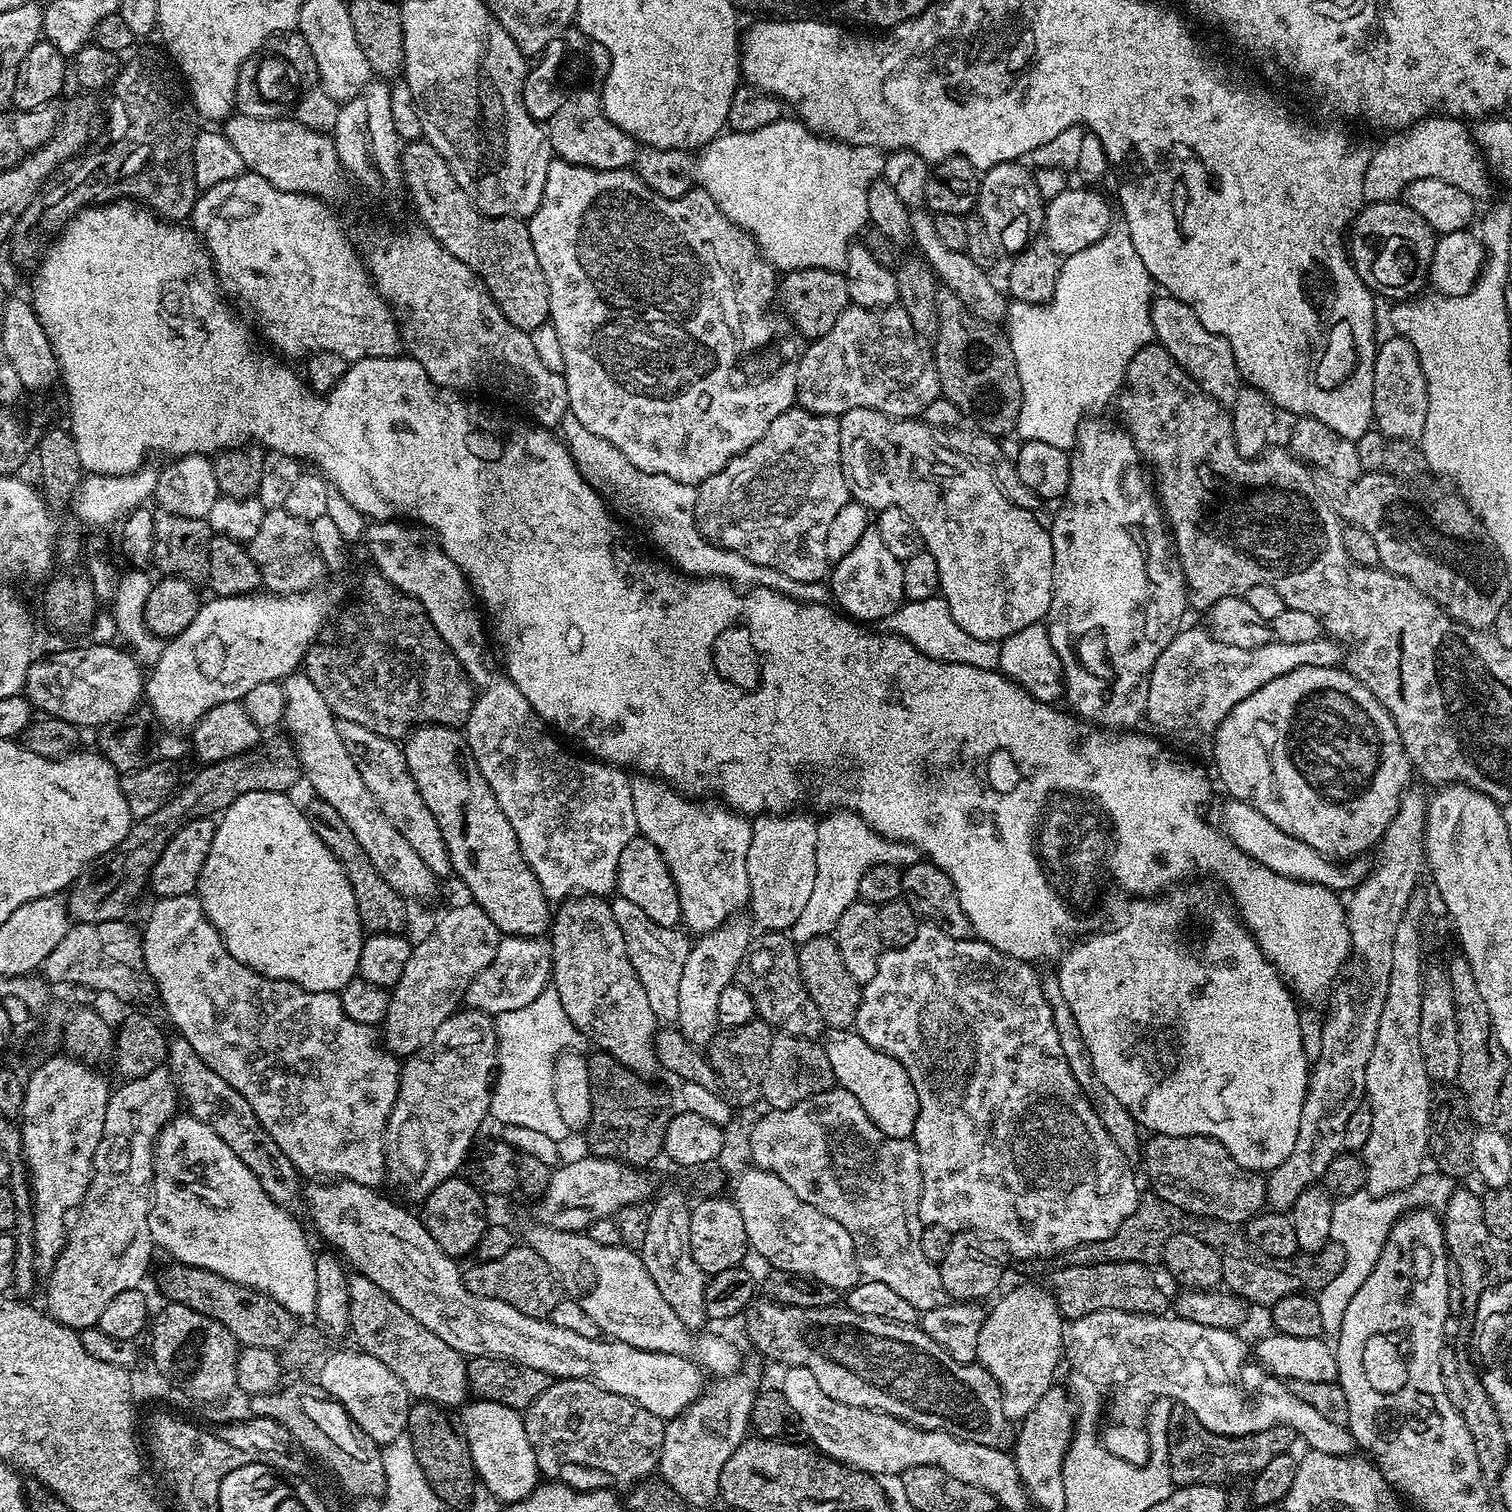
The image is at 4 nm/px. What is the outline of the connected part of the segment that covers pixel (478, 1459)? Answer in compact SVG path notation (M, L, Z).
M481 1400L471 1401L470 1405L463 1407L463 1412L469 1421L469 1435L479 1481L493 1489L504 1503L522 1500L530 1495L540 1479L540 1467L536 1451L533 1448L531 1433L523 1415L517 1409L508 1407L504 1403L482 1402Z

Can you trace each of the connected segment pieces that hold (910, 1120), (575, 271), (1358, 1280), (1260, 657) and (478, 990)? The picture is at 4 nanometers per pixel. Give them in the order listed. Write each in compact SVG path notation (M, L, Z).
M829 1023L822 1033L822 1039L830 1054L833 1073L845 1080L858 1098L862 1098L866 1110L870 1110L870 1114L874 1114L874 1118L890 1132L915 1133L920 1095L912 1072L899 1053L883 1041L868 1036L856 1024Z
M554 158L546 170L546 186L542 190L542 202L526 223L530 230L530 242L534 242L534 254L538 254L538 266L546 274L550 290L550 323L558 330L564 362L563 377L568 395L568 410L578 418L590 434L606 438L610 446L622 450L626 458L638 470L646 474L666 474L689 486L698 486L706 478L718 474L735 456L742 454L766 430L778 414L796 404L798 370L802 355L802 337L792 321L772 316L768 320L768 300L778 296L778 272L760 254L749 232L743 232L702 190L688 192L682 198L662 198L641 182L635 171L594 170L575 168L570 162Z
M1435 1170L1428 1171L1419 1176L1405 1192L1371 1196L1367 1190L1360 1190L1356 1195L1346 1198L1332 1208L1332 1234L1347 1249L1347 1260L1338 1276L1328 1286L1323 1286L1315 1293L1319 1335L1333 1342L1339 1341L1346 1310L1358 1294L1362 1282L1366 1282L1370 1270L1375 1266L1388 1232L1398 1217L1417 1208L1443 1209L1450 1194L1454 1191L1453 1177Z
M1203 627L1187 628L1177 632L1170 646L1158 654L1148 675L1150 690L1144 711L1146 724L1148 720L1153 728L1149 729L1157 737L1188 752L1204 752L1207 748L1209 751L1226 714L1230 714L1242 698L1250 698L1254 690L1266 686L1266 682L1282 678L1282 674L1290 674L1290 670L1302 666L1334 668L1342 660L1341 645L1324 634L1310 642L1278 642L1243 648L1214 638Z
M497 939L486 966L466 982L466 990L462 990L460 995L459 1011L468 1016L491 1018L506 1010L518 1010L518 1006L526 1006L526 1002L534 1002L534 997L554 972L553 957L549 949L547 952L544 948L547 947L536 942Z

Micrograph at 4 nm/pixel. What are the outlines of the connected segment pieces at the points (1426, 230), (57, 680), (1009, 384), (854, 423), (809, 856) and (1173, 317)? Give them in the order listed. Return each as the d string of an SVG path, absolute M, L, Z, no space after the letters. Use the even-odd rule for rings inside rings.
M1382 201L1365 203L1364 207L1360 209L1360 213L1356 215L1350 225L1350 239L1347 241L1346 247L1352 262L1352 269L1356 271L1358 278L1362 278L1362 282L1373 294L1380 298L1389 296L1389 301L1392 302L1404 302L1415 297L1419 293L1416 291L1423 284L1425 287L1437 239L1437 233L1433 232L1431 226L1426 222L1426 218L1422 218L1422 214L1410 210L1408 204Z
M92 644L89 648L68 648L41 660L40 657L33 659L23 695L37 713L62 718L80 730L111 725L132 713L146 692L146 676L140 673L141 665L131 651L120 648Z
M943 286L938 287L938 322L940 325L934 337L934 359L943 399L954 402L954 406L958 406L962 414L974 418L974 422L978 422L978 426L982 426L986 434L997 438L1008 435L1011 437L1015 433L1018 414L1022 410L1022 382L1018 378L1018 366L1007 339L1001 333L999 336L997 329L988 321L975 316L966 302L958 298L958 294Z
M855 408L839 421L842 462L851 499L869 510L897 508L912 519L923 547L938 562L939 595L950 606L954 622L970 638L999 642L1047 617L1054 574L1051 531L1045 525L1043 528L1029 509L1010 503L989 469L947 448L920 418L893 418L878 410Z
M760 820L751 825L746 846L747 915L764 934L784 934L802 914L810 899L810 886L814 886L815 831L800 824L786 824Z
M1167 294L1161 297L1161 300L1153 299L1150 304L1153 337L1171 354L1174 362L1178 362L1178 366L1182 366L1182 370L1186 370L1186 374L1190 374L1190 378L1194 378L1194 382L1198 382L1198 386L1202 386L1202 390L1210 394L1210 398L1225 406L1235 404L1242 381L1234 350L1230 350L1230 342L1206 330L1198 314L1194 314L1194 310L1190 310L1190 306L1186 306L1181 300Z

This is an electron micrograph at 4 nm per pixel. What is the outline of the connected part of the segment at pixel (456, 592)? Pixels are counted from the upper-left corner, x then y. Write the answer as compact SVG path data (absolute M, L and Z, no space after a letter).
M399 519L369 523L362 540L368 543L368 552L376 563L373 564L375 571L385 576L399 592L412 596L424 607L424 613L432 619L433 626L456 655L473 685L487 685L490 675L488 660L484 657L486 628L480 625L482 612L464 571L442 551L439 540L423 527Z

